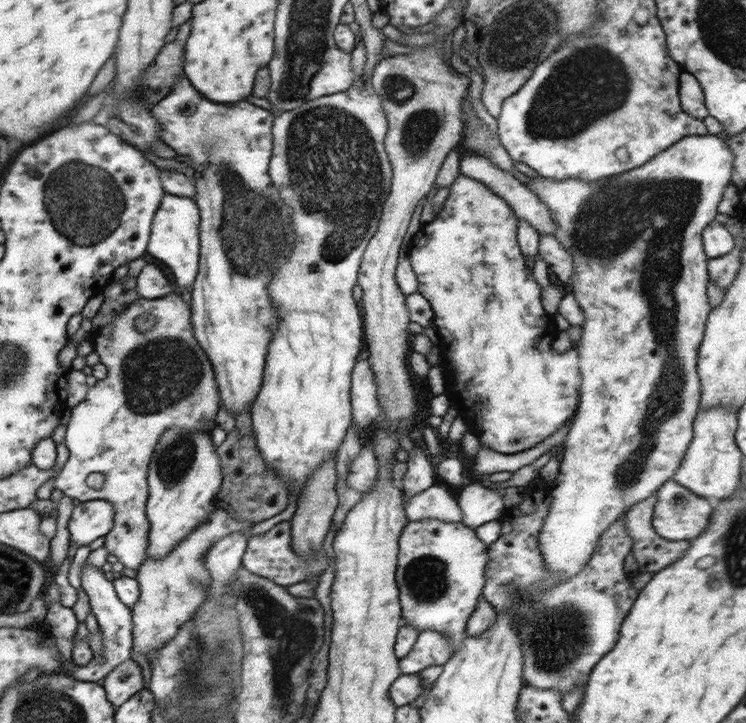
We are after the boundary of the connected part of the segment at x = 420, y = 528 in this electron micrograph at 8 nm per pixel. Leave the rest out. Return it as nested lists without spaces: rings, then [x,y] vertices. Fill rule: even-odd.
[[[408,521],[399,538],[395,580],[399,589],[401,616],[419,634],[427,631],[450,638],[452,655],[462,648],[470,621],[486,585],[489,546],[478,539],[475,529],[462,521]]]

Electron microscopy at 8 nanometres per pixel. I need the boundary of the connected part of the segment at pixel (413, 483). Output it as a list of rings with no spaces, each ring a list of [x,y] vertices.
[[[414,443],[410,458],[407,460],[406,475],[401,480],[404,502],[434,485],[435,476],[435,466],[424,454],[424,447]]]

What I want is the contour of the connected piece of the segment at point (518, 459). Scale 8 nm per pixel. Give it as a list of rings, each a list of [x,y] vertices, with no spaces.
[[[570,421],[554,432],[552,436],[545,441],[538,442],[536,446],[528,451],[520,451],[516,454],[502,454],[495,450],[486,448],[482,442],[479,444],[478,453],[475,456],[474,466],[472,466],[472,474],[481,479],[494,474],[494,472],[516,472],[522,466],[532,464],[536,458],[550,452],[550,449],[556,445],[566,441],[568,436],[568,428]]]

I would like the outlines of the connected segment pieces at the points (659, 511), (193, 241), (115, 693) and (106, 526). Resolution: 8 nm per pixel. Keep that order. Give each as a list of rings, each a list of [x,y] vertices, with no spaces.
[[[673,478],[668,479],[658,490],[658,502],[654,504],[652,526],[658,536],[670,540],[691,540],[700,535],[708,526],[714,503],[688,488],[678,484]]]
[[[166,193],[154,216],[150,240],[147,244],[146,252],[156,260],[160,260],[170,270],[180,290],[186,290],[186,292],[192,292],[192,286],[200,268],[200,235],[198,235],[200,224],[200,210],[194,199]]]
[[[131,658],[114,667],[101,680],[101,686],[107,700],[116,707],[124,705],[136,692],[145,688],[141,668]]]
[[[108,500],[80,501],[73,508],[68,523],[70,542],[80,548],[105,537],[114,526],[114,515],[116,510]]]

